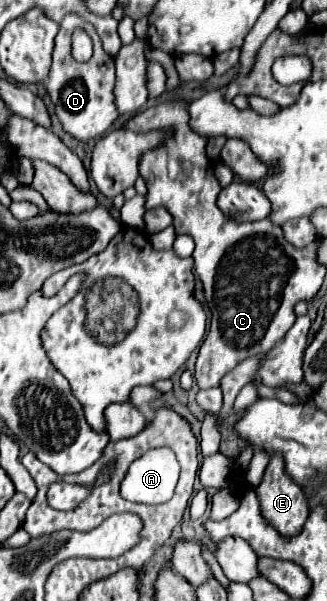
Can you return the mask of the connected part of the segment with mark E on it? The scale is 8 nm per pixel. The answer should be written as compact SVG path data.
M273 456L265 474L263 482L255 488L259 506L261 506L261 516L281 534L281 536L297 536L303 530L303 524L309 516L309 502L305 498L305 492L293 484L293 480L285 474L283 470L283 460L279 456Z

